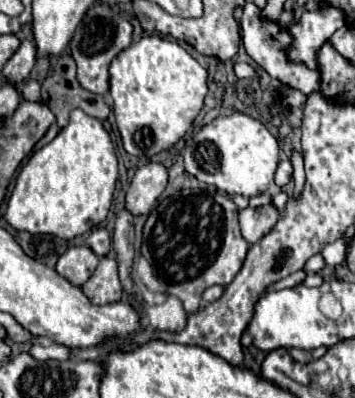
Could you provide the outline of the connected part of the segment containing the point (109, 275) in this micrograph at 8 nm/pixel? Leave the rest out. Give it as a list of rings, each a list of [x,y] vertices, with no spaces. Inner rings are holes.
[[[101,257],[97,269],[89,277],[87,283],[81,285],[81,291],[93,301],[95,305],[115,303],[121,299],[123,289],[117,277],[117,261],[111,257]]]

